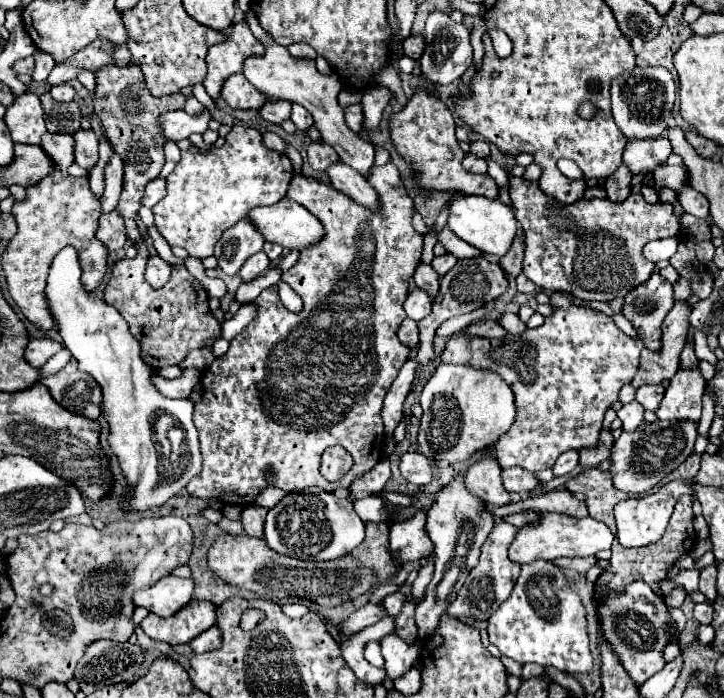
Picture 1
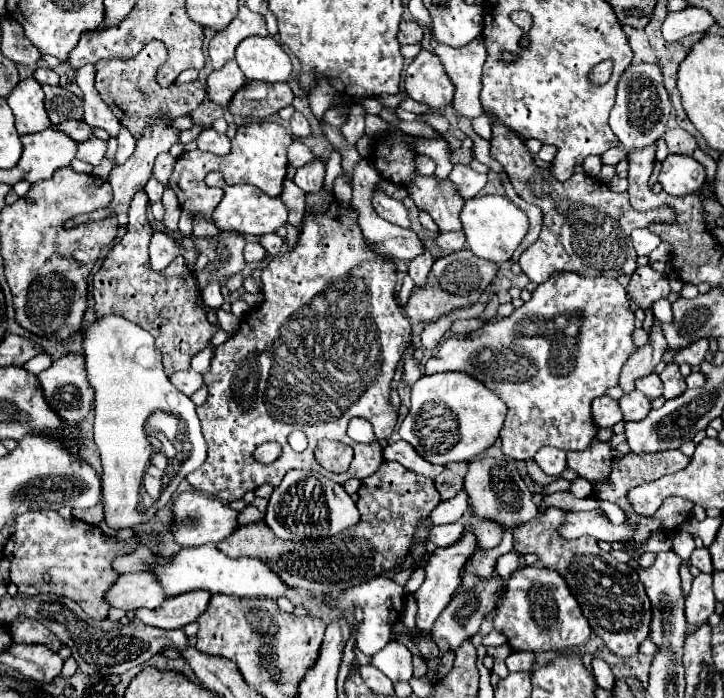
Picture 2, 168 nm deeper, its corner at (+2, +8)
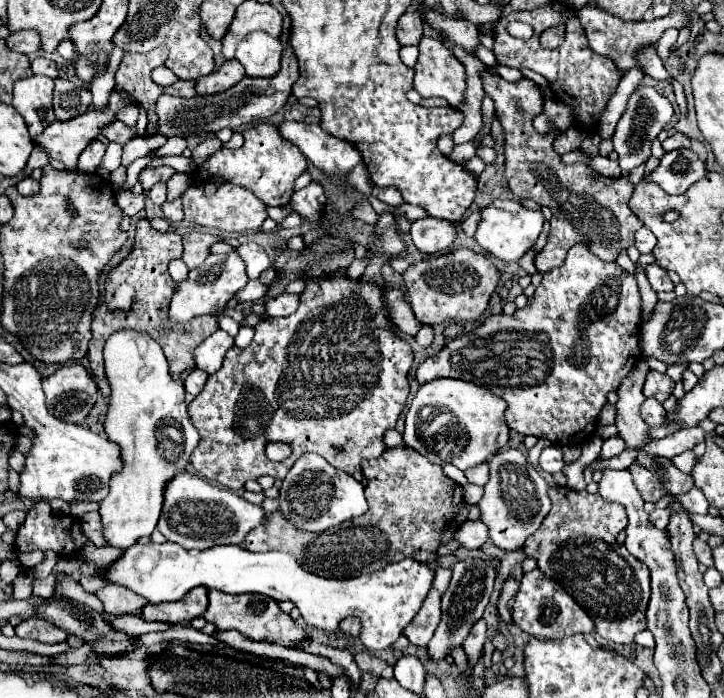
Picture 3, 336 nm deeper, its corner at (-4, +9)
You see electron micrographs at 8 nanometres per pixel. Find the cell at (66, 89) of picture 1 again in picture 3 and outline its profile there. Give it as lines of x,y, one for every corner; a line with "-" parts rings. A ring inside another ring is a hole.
35,57
35,59
31,61
31,71
33,71
35,75
47,75
47,77
51,77
51,79
57,79
57,77
59,77
57,65
55,65
51,59
47,59
47,57

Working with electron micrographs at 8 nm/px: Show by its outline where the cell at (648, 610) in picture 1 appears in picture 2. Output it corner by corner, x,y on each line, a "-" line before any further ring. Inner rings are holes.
551,506
541,518
521,524
513,534
513,548
517,554
535,554
545,568
559,572
579,602
583,616
589,620
591,630
605,642
605,646
617,656
633,656
639,652
637,646
649,636
651,602
645,588
639,582
635,568
603,552
597,538
581,536
573,542
561,538
557,526
565,522
565,514
565,510

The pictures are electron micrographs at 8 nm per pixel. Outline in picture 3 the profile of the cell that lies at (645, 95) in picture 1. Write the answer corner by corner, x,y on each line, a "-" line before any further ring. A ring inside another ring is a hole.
639,87
631,93
627,109
621,115
613,135
613,145
615,151
619,153
619,165
625,173
629,173
633,167
647,163
647,159
651,157
651,143
669,125
671,119
673,119
673,105
655,87

